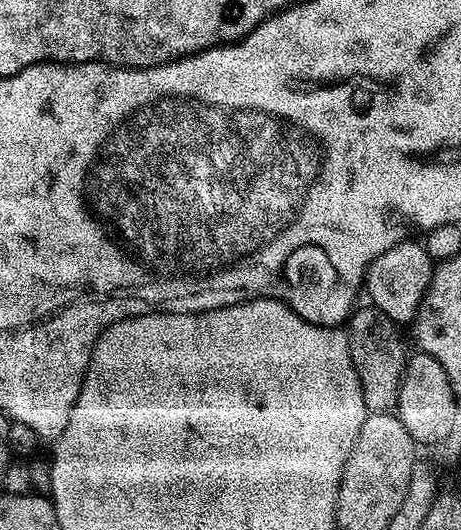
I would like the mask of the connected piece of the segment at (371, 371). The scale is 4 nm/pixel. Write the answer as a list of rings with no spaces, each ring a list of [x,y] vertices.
[[[373,306],[356,309],[347,322],[346,334],[350,358],[362,382],[362,398],[368,413],[392,413],[399,404],[400,382],[406,364],[407,352],[396,334],[394,323]]]

